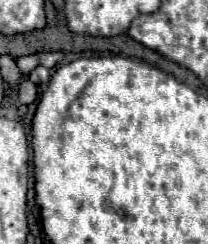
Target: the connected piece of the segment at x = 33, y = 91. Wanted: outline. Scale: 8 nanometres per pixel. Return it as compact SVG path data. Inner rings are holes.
M29 79L21 81L17 101L19 101L19 103L23 103L23 105L29 105L29 103L33 103L35 99L37 99L37 87L35 87L35 85L33 85Z

